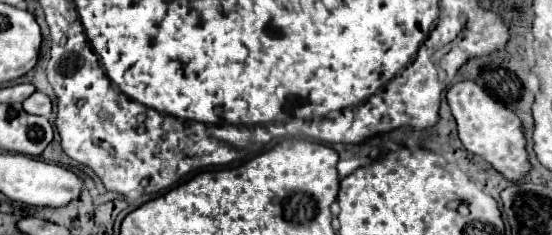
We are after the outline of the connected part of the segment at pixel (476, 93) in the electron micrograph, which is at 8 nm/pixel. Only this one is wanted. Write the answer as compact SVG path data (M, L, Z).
M474 82L454 84L448 90L446 98L452 108L452 114L456 116L458 137L466 146L466 150L482 156L486 162L490 162L494 168L498 168L508 180L520 180L530 170L530 164L526 158L526 148L524 148L526 140L522 124L518 122L518 116L512 114L512 110L506 110L506 106L492 100Z

